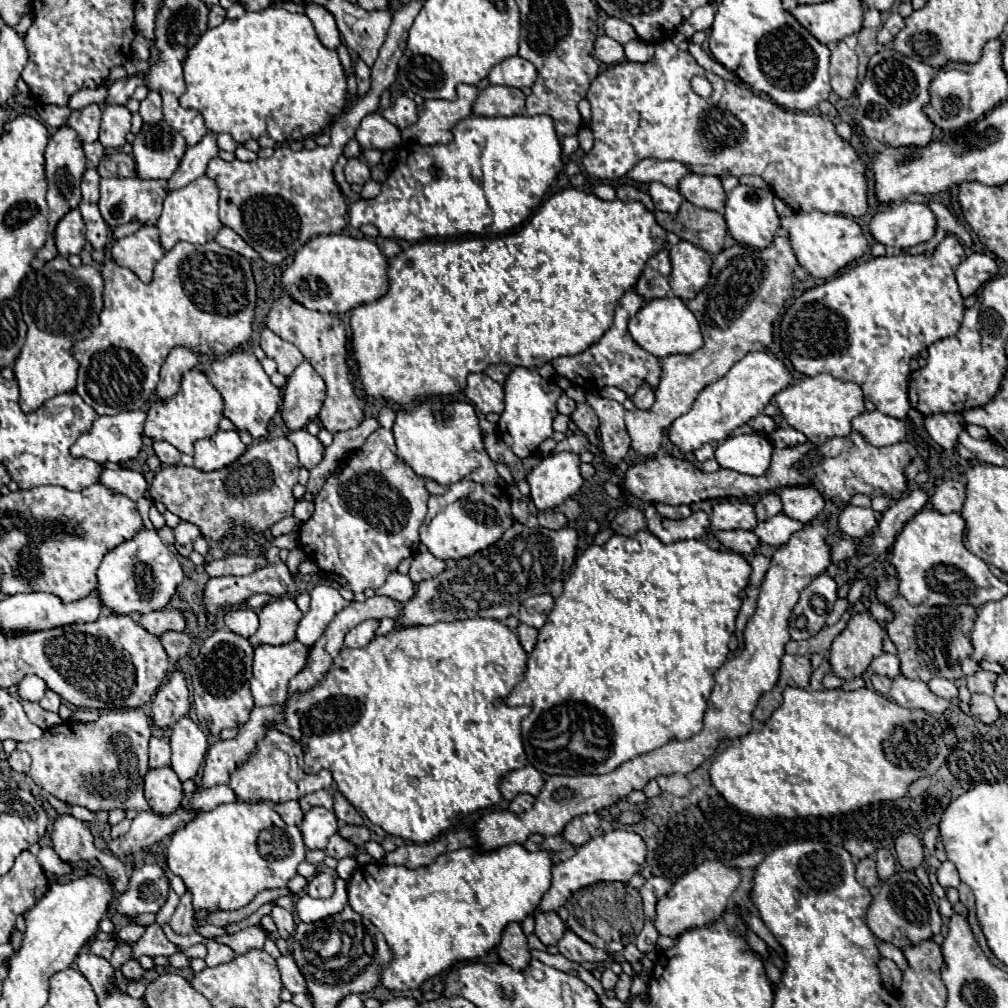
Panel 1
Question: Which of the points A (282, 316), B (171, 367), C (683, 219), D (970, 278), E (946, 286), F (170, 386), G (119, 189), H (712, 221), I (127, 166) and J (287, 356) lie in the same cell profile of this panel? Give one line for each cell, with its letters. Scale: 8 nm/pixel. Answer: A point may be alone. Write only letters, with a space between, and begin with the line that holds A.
A
B F
C H
D
E
G
I
J

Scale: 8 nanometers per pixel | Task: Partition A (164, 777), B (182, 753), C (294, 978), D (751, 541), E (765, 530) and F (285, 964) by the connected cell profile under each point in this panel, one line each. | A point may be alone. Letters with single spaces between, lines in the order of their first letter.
A
B
C F
D
E

